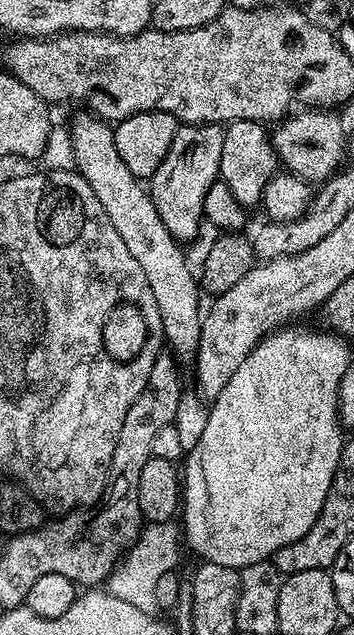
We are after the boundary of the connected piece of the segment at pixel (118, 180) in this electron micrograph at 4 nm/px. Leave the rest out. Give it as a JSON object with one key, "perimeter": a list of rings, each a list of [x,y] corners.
{"perimeter":[[[94,114],[78,116],[68,131],[72,138],[74,151],[74,168],[92,186],[92,194],[100,198],[100,206],[104,206],[104,214],[108,214],[108,222],[124,246],[128,246],[132,258],[140,262],[140,270],[144,270],[144,278],[148,278],[148,286],[152,286],[152,298],[156,298],[156,306],[160,310],[160,326],[169,351],[179,361],[187,362],[195,359],[200,346],[200,330],[204,315],[203,305],[198,305],[200,284],[190,273],[190,264],[182,253],[183,245],[174,239],[168,226],[160,222],[160,214],[156,214],[156,206],[152,202],[149,191],[124,166],[120,154],[116,154],[114,145],[114,129]]]}

